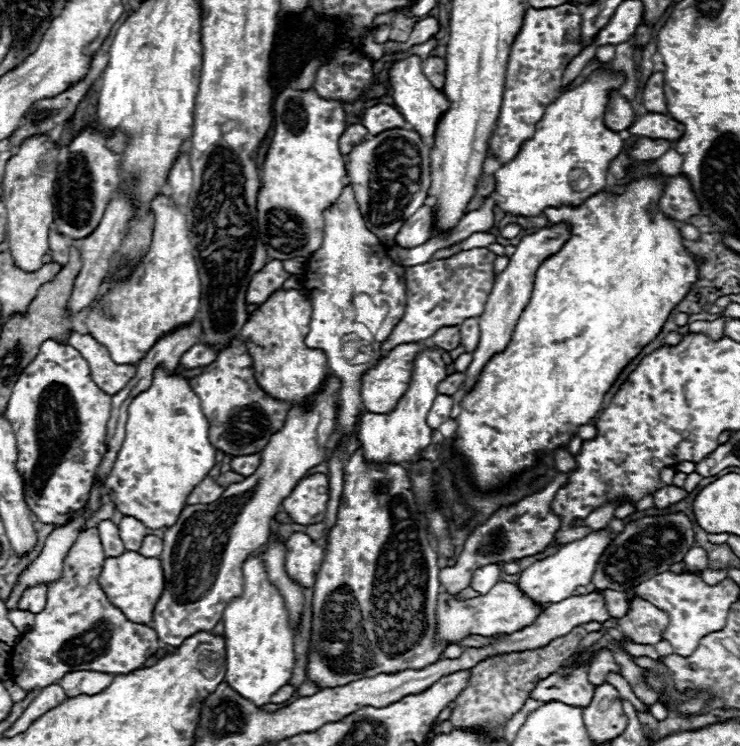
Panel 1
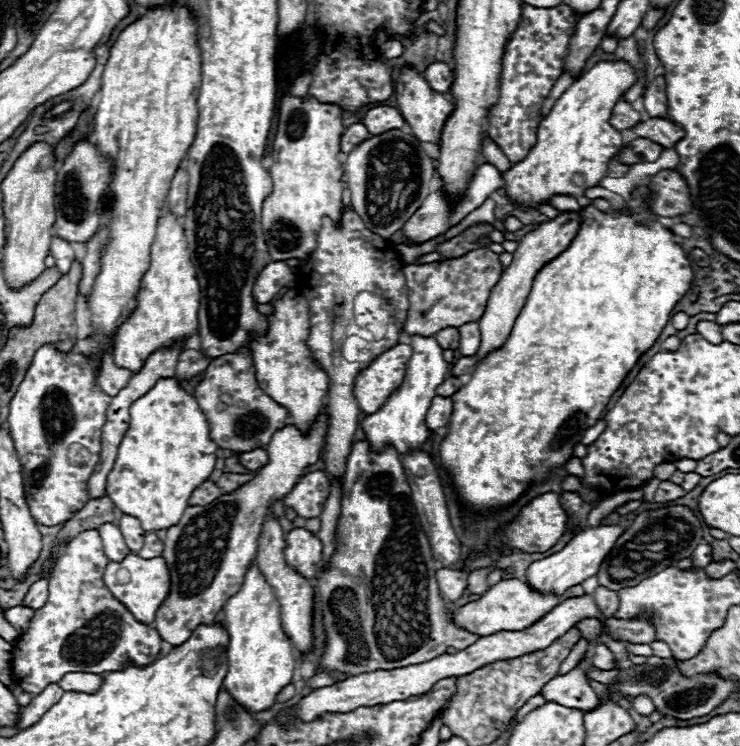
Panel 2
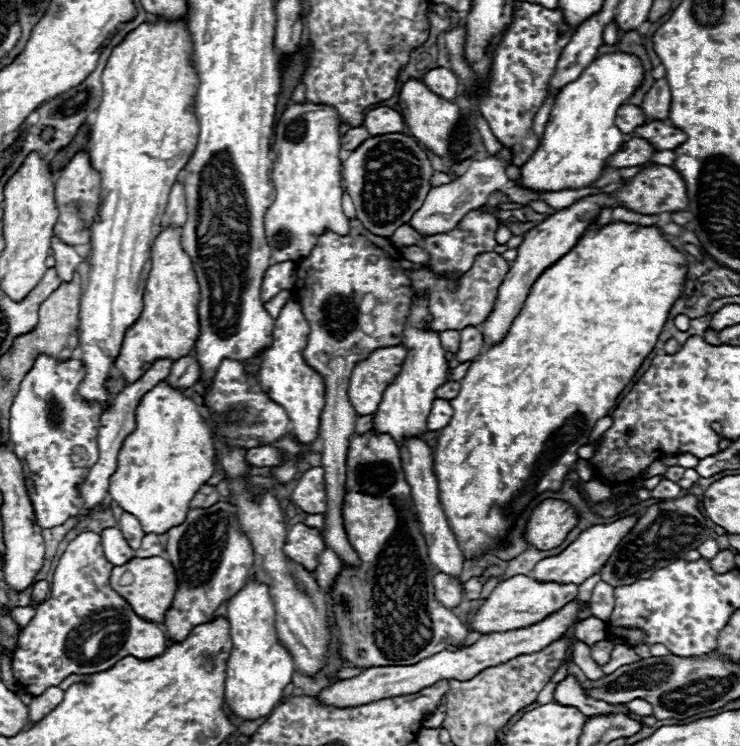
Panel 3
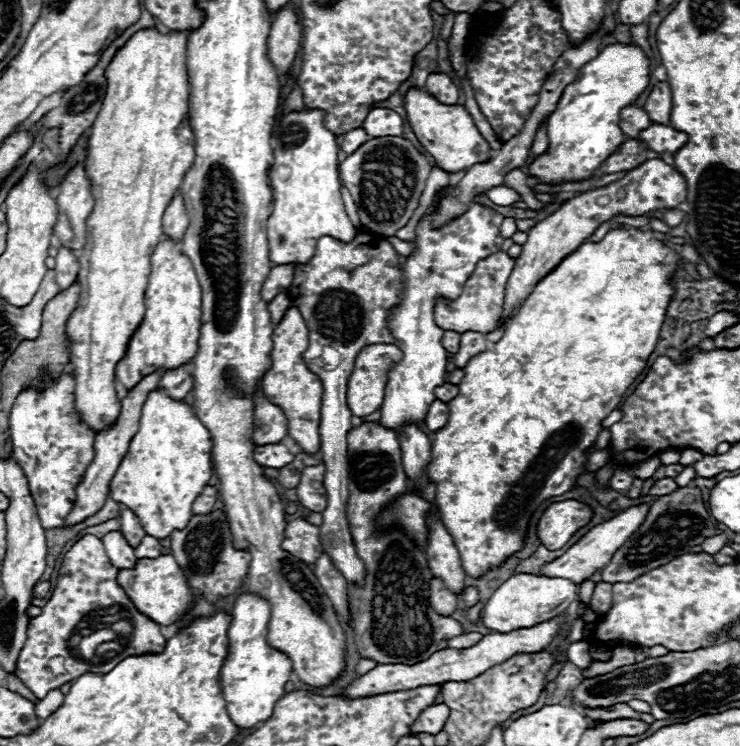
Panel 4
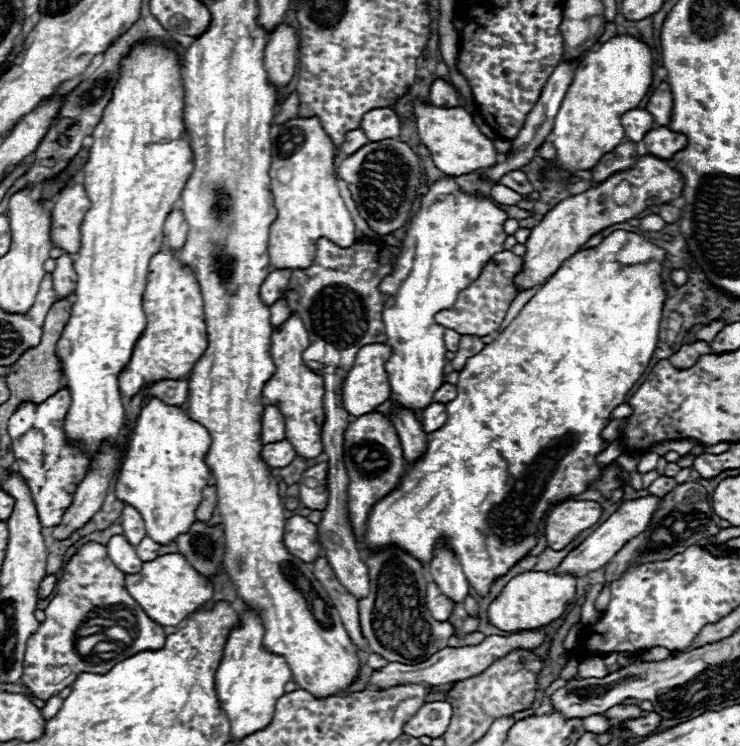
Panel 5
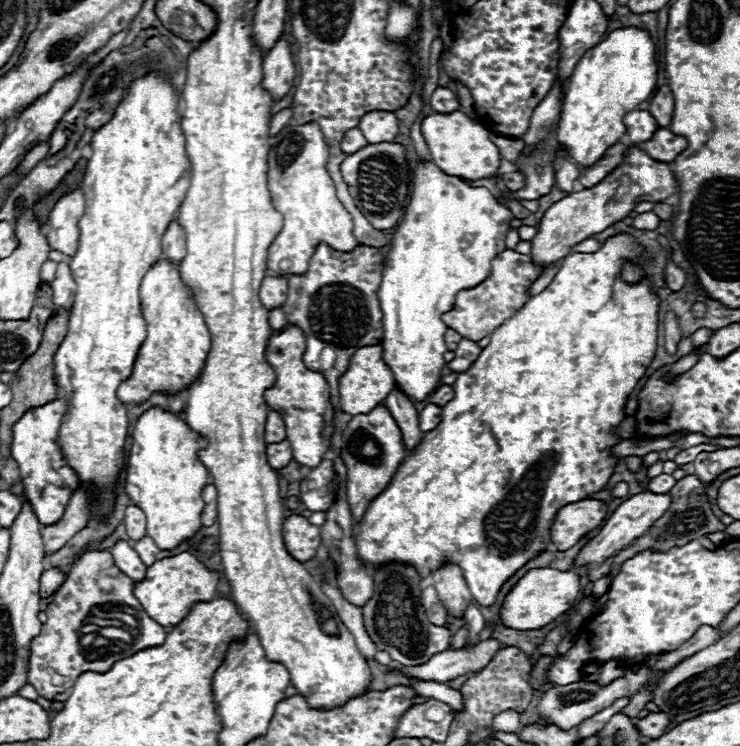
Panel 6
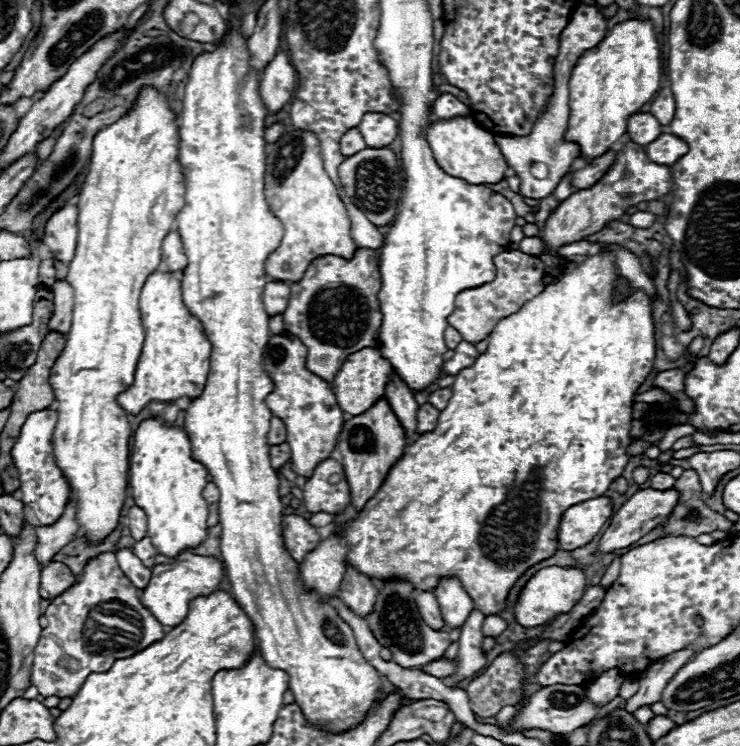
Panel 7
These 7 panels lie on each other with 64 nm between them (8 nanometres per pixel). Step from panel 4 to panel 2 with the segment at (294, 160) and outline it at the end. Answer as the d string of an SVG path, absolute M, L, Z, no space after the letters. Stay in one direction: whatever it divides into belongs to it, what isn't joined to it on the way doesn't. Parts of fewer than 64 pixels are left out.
M286 94L280 98L278 128L272 144L272 166L268 168L268 174L272 178L272 194L264 198L264 206L262 206L262 230L272 260L284 262L290 258L306 258L318 246L318 232L322 228L322 218L324 216L330 216L332 220L340 218L344 168L342 162L338 160L338 152L340 152L342 132L344 132L344 124L342 124L340 106L318 102L312 96L298 98Z

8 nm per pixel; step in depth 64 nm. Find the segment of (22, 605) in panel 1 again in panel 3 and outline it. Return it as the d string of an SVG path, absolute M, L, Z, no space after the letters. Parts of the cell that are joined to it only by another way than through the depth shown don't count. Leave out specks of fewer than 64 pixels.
M40 580L32 586L32 602L34 604L40 604L48 598L48 592L50 592L50 584L46 580Z

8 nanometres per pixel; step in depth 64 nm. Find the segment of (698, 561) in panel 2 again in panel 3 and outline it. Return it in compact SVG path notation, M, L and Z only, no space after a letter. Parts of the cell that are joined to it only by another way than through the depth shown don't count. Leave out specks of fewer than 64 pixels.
M706 540L706 542L704 542L704 544L700 544L696 550L700 552L700 556L702 556L702 558L712 560L712 558L718 554L718 544L716 544L716 540Z

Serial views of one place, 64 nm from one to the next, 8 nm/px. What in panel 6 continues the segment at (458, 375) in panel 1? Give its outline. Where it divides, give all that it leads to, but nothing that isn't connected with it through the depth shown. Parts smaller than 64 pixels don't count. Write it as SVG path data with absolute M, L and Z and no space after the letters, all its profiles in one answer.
M442 384L430 398L428 398L428 402L432 402L432 404L438 404L438 406L444 406L446 402L450 402L454 398L454 388L452 386L448 386L448 384Z

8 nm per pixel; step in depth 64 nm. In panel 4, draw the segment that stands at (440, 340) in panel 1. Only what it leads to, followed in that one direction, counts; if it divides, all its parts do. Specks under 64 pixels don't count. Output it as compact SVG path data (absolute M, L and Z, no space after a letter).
M446 330L442 342L444 342L444 348L446 348L450 354L456 354L456 352L458 352L458 346L460 346L460 334L458 334L458 332L452 332L452 330Z

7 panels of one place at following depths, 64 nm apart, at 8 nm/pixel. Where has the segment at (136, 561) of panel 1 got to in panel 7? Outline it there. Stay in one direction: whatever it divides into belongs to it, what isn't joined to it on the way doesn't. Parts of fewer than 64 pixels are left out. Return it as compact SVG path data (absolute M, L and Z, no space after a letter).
M184 552L174 562L156 564L150 570L152 570L152 578L150 578L148 586L142 590L140 602L162 626L170 626L170 628L178 626L186 618L188 606L194 598L212 594L224 578L222 562L218 562L216 558L196 556L192 552Z

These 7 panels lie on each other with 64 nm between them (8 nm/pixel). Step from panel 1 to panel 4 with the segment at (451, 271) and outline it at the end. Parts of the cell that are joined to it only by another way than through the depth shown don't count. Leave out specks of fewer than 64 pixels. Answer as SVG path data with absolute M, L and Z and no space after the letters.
M496 252L480 260L476 264L476 270L470 274L468 282L464 284L462 294L456 300L446 300L446 298L436 300L436 310L434 310L436 326L440 326L442 330L456 330L460 334L466 330L474 330L482 334L492 332L502 312L504 288L506 288L506 280L512 268L514 268L514 260L506 252Z

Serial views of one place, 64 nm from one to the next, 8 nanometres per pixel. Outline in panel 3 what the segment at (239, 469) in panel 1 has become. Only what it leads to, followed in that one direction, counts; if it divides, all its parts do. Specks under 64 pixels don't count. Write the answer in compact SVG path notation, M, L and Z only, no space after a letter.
M258 446L258 448L252 448L246 452L246 462L254 468L276 466L276 464L280 464L280 456L274 446Z

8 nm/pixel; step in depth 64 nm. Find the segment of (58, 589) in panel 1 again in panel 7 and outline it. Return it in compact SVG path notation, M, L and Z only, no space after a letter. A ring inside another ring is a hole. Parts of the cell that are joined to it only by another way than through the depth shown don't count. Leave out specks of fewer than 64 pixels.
M104 552L90 558L82 574L76 576L76 582L50 602L50 606L46 608L46 618L48 626L42 630L42 636L34 648L34 662L30 676L30 682L38 688L40 696L44 698L74 696L88 674L108 672L114 660L128 658L164 638L162 624L142 606L136 586L132 586L132 582L128 582L128 578L122 574L112 552ZM94 612L104 616L124 618L130 622L130 626L136 626L140 630L130 628L128 638L112 634L108 636L108 640L98 642L90 650L88 642L84 640L84 624L88 622L88 616Z

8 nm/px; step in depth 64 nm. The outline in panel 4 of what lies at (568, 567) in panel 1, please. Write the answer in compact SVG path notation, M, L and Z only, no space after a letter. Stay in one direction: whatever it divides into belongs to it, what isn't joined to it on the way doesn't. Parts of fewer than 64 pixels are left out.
M648 504L632 506L632 508L624 510L624 512L620 512L616 518L612 518L612 520L608 520L608 522L604 522L604 524L594 526L594 528L588 530L572 548L568 548L560 558L544 564L542 570L540 570L540 574L548 576L548 578L568 578L568 580L572 580L572 582L576 582L576 584L584 582L584 580L590 578L594 572L602 570L602 568L610 562L610 558L614 556L614 552L638 530L638 526L644 522L644 518L646 518L646 514L648 514L648 508L650 508Z

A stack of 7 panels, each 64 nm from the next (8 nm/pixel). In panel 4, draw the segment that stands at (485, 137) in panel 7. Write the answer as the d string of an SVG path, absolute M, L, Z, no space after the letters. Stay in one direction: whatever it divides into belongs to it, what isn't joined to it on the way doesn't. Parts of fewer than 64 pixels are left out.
M412 86L406 92L404 98L404 110L408 116L408 124L412 128L412 132L416 134L416 138L420 140L420 144L424 146L424 150L428 154L434 156L434 160L442 166L442 170L446 172L458 172L458 170L466 170L476 162L484 162L488 160L488 152L490 146L488 142L482 138L482 134L478 132L478 128L474 126L470 114L466 112L464 106L454 104L442 104L436 98L432 98L430 92Z

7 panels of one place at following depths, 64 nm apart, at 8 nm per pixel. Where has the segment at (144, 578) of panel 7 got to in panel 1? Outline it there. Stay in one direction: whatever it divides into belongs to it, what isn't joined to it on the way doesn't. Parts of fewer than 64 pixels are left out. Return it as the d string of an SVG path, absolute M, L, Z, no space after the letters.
M104 520L98 524L98 532L100 532L100 542L104 546L106 556L118 556L122 552L126 552L120 536L118 536L118 526L112 520Z

